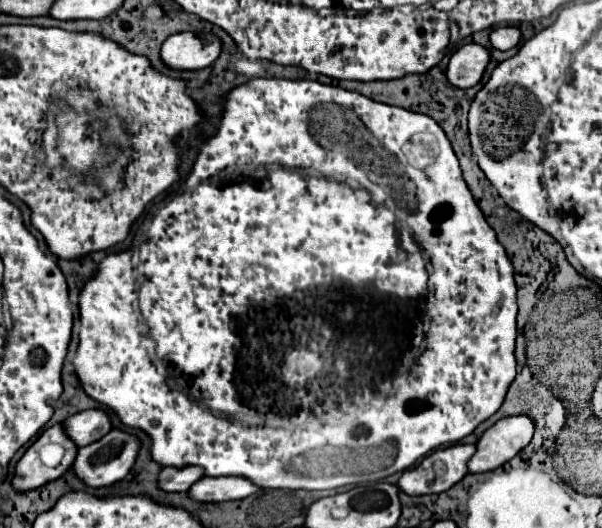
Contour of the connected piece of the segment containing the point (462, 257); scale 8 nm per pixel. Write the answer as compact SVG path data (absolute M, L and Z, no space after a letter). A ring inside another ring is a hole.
M253 79L253 81L249 81L249 83L245 83L245 85L241 85L241 87L235 87L235 89L233 89L233 91L231 91L231 93L229 93L229 95L227 95L227 99L225 99L225 105L223 105L223 109L225 109L225 113L223 113L223 121L221 121L221 125L219 125L219 131L217 131L217 135L215 135L215 137L211 137L211 139L209 139L209 141L207 141L207 143L205 143L205 147L203 147L203 149L201 149L201 153L199 153L199 157L197 157L197 161L195 161L195 167L193 167L193 171L191 171L191 175L189 175L189 177L187 177L187 178L186 178L186 180L185 180L185 187L183 187L183 189L185 189L185 191L182 191L182 192L179 192L179 193L177 193L177 194L175 194L175 195L174 195L174 199L173 199L173 201L169 201L169 203L167 203L167 205L165 205L165 207L163 207L163 209L161 209L161 211L159 211L159 213L157 213L157 215L155 215L155 219L153 219L153 223L150 223L150 222L144 222L144 223L142 223L142 224L144 224L144 227L146 227L146 228L149 228L149 231L147 231L147 235L145 235L145 239L143 239L143 243L141 243L141 260L140 260L140 258L139 258L139 252L140 252L140 250L139 250L139 242L138 242L138 241L137 241L137 240L140 240L140 236L137 236L137 235L136 235L136 237L135 237L135 239L134 239L134 244L133 244L133 246L132 246L132 248L135 248L135 249L131 249L131 248L130 248L130 249L128 249L128 250L125 250L125 251L122 251L122 252L120 252L120 253L111 253L111 254L109 254L109 257L105 257L105 259L103 259L103 261L101 261L101 265L99 265L99 271L97 271L97 275L95 275L95 277L93 277L93 279L91 279L91 281L89 281L89 283L87 283L87 285L85 285L85 287L83 287L83 291L81 291L81 297L79 297L79 307L81 307L81 333L79 333L79 339L81 339L81 343L79 343L79 351L77 351L77 355L75 355L75 359L73 359L73 365L75 365L75 373L77 373L77 377L79 377L79 379L81 379L81 385L83 385L83 389L85 389L85 393L87 393L87 395L89 395L89 397L93 397L93 399L97 399L97 401L99 401L99 403L103 403L103 405L107 405L107 407L111 407L111 409L113 409L113 411L115 411L115 413L117 413L117 415L119 415L119 419L121 419L121 421L123 421L123 423L125 423L125 425L129 425L129 427L139 427L139 429L143 429L143 431L147 431L147 433L149 433L149 435L151 435L151 437L153 437L153 439L151 439L151 441L153 441L153 447L151 447L151 457L153 457L153 459L155 459L155 461L157 461L157 463L159 463L159 465L163 465L163 467L167 467L167 465L173 465L173 467L185 467L185 465L199 465L199 467L203 467L203 469L205 469L205 475L215 475L215 477L217 477L217 475L243 475L243 477L247 477L247 479L251 479L251 481L253 481L253 483L257 483L257 485L259 485L259 487L265 487L265 489L267 489L267 487L271 487L271 489L291 489L291 491L295 491L295 489L309 489L309 491L315 491L315 489L335 489L335 487L343 487L343 485L349 485L349 483L361 483L361 481L379 481L379 479L383 479L383 477L387 477L387 475L393 475L393 473L397 473L397 471L405 471L405 469L409 469L409 467L411 467L411 465L413 465L413 463L415 463L415 461L417 461L417 459L421 459L421 457L423 457L423 455L427 455L427 453L431 453L431 451L433 451L433 449L437 449L437 447L441 447L441 445L447 445L447 443L457 443L457 441L461 441L461 439L463 439L463 437L465 437L465 435L469 435L469 433L471 433L471 431L473 431L473 429L475 429L475 427L477 427L477 425L479 425L479 423L483 423L483 421L485 421L485 419L489 419L489 417L491 417L491 415L493 415L493 413L495 413L495 411L497 411L497 409L499 409L499 407L501 407L501 403L503 403L503 399L505 399L505 393L507 393L507 389L509 389L509 385L511 385L511 381L513 381L513 379L515 379L515 355L513 355L513 351L515 351L515 335L517 335L517 325L515 325L515 317L517 317L517 299L515 299L515 293L517 293L517 287L515 287L515 281L513 281L513 265L511 265L511 261L509 261L509 259L507 259L507 253L505 253L505 249L503 249L503 247L501 247L501 245L499 245L499 241L497 241L497 237L495 237L495 231L493 231L493 229L491 229L491 227L489 227L489 225L487 225L487 221L485 221L485 217L483 217L483 213L481 213L481 209L479 209L479 207L477 207L477 203L475 203L475 201L473 201L473 195L471 195L471 191L469 191L469 189L467 189L467 185L465 185L465 181L463 181L463 177L461 177L461 169L459 169L459 161L457 161L457 157L455 157L455 153L453 153L453 149L451 149L451 143L449 143L449 139L447 139L447 137L445 137L445 133L443 133L443 129L441 129L441 127L439 127L439 125L437 125L437 121L433 121L433 119L431 119L431 117L429 117L429 115L423 115L423 113L413 113L413 111L407 111L407 109L403 109L403 107L393 107L393 105L385 105L385 103L377 103L377 101L373 101L373 99L369 99L369 97L365 97L365 95L361 95L361 93L355 93L355 91L345 91L345 89L341 89L341 87L335 87L335 85L323 85L323 83L317 83L317 81L309 81L309 79L303 79L303 81L291 81L291 79ZM337 119L349 119L349 121L347 121L347 123L349 123L349 125L347 125L347 127L345 127L345 125L339 125L339 121L337 121ZM319 121L335 121L335 129L333 129L333 135L331 135L331 139L329 139L329 145L325 145L325 147L323 147L323 145L321 145L321 143L323 143L323 135L321 135L321 139L319 139ZM421 131L427 131L427 133L433 133L433 135L435 135L435 137L437 137L437 143L439 143L439 149L441 149L441 153L439 153L439 155L437 155L437 157L435 157L435 161L433 161L433 163L431 163L431 165L427 165L427 167L423 167L423 169L415 169L415 167L411 167L411 165L409 165L409 163L407 163L407 157L405 157L405 155L403 155L403 145L405 145L405 143L407 143L407 141L409 141L409 139L411 139L411 135L415 135L415 133L421 133ZM355 161L369 161L369 175L367 175L367 173L365 173L365 171L363 171L363 169L361 169L361 167L359 167L359 165L357 165L357 163L355 163ZM197 219L213 219L213 225L197 225ZM397 219L405 219L405 221L407 221L407 225L409 225L409 227L413 227L413 231L415 231L415 237L419 237L419 241L421 241L421 247L423 247L423 249L425 249L425 253L431 253L431 255L429 255L429 259L431 259L431 263L433 263L433 269L441 269L441 277L447 277L447 279L441 279L441 289L437 289L437 291L435 291L435 293L433 293L433 295L431 295L431 307L433 307L433 309L435 309L435 311L437 311L437 313L435 313L435 315L433 315L433 321L431 321L431 327L429 327L429 331L427 331L427 347L425 347L425 351L423 351L423 353L421 353L421 349L419 349L419 345L421 345L421 341L423 341L423 311L425 311L425 301L427 301L427 279L429 279L429 273L427 273L427 267L425 267L425 259L423 259L423 253L421 253L421 249L419 249L419 247L417 247L417 245L415 245L415 241L413 241L413 237L411 237L411 235L409 235L409 233L407 233L407 231L401 231L401 229L399 229L399 223L397 223ZM141 313L143 313L143 315L145 315L145 317L147 317L147 325L149 325L149 329L151 329L151 337L153 337L153 339L155 339L155 341L157 341L157 353L159 353L159 357L165 357L165 359L167 359L167 361L169 361L169 363L171 363L171 365L173 365L173 367L177 367L177 369L179 369L179 371L181 371L181 373L183 373L183 375L189 375L189 377L191 377L191 379L193 379L193 381L197 381L197 387L199 387L199 391L201 391L201 397L205 397L205 401L203 401L203 405L207 405L207 407L211 407L211 409L215 409L215 411L221 411L221 413L225 413L225 415L229 415L229 417L233 417L233 415L237 415L237 413L243 413L243 415L253 415L253 417L255 417L255 415L259 415L259 425L258 425L258 426L253 426L253 425L247 425L247 423L243 423L243 421L235 421L235 419L229 419L229 417L215 417L215 415L213 415L213 413L211 413L211 411L207 411L207 407L203 407L203 405L199 405L199 401L197 401L197 399L195 399L195 397L187 397L187 395L185 395L185 393L181 393L181 391L175 391L175 389L171 389L171 387L169 387L169 383L167 383L167 377L165 377L165 375L159 375L159 373L157 373L157 371L161 371L161 370L163 370L163 368L165 368L165 367L171 367L171 366L170 366L170 365L169 365L169 364L168 364L168 362L166 362L166 361L165 361L165 360L164 360L164 359L158 359L158 358L157 358L157 355L156 355L156 345L155 345L155 342L154 342L154 341L153 341L153 340L152 340L152 339L151 339L151 337L150 337L150 336L149 336L149 333L148 333L148 336L146 336L146 335L142 335L142 334L141 334L141 333L140 333L140 332L139 332L139 328L138 328L138 325L142 325L142 324L141 324L141 323L140 323L140 322L139 322L139 316L140 316L140 315L141 315L141 316L142 316L142 314L141 314ZM331 363L333 363L333 365L335 365L335 369L329 369L329 367L327 367L327 365L331 365ZM389 377L392 377L392 390L391 390L391 393L390 393L390 395L389 395L389 396L388 396L388 397L387 397L387 399L383 399L383 398L381 398L381 396L380 396L380 394L379 394L379 385L381 385L381 381L383 381L383 383L385 383L385 381L387 381L387 379L389 379Z

